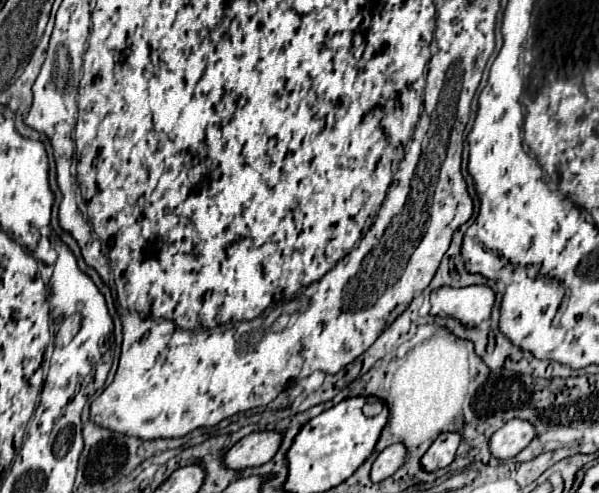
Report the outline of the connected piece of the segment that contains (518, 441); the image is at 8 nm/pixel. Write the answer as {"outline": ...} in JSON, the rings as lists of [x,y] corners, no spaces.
{"outline":[[[511,419],[491,435],[489,451],[497,459],[513,459],[521,449],[529,445],[533,437],[535,437],[535,429],[531,429],[527,421]]]}

